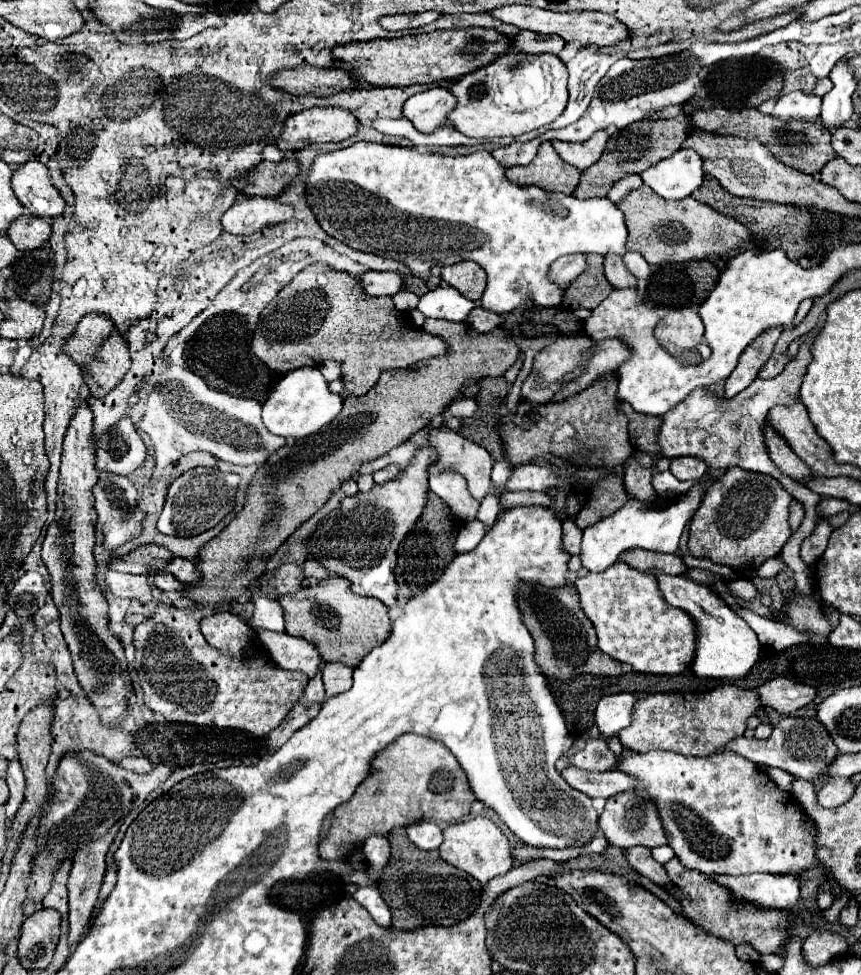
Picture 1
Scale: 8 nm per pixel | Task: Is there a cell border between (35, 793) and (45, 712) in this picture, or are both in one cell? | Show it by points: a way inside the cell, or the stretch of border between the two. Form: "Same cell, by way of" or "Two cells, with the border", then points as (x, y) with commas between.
Same cell, by way of (37, 753)

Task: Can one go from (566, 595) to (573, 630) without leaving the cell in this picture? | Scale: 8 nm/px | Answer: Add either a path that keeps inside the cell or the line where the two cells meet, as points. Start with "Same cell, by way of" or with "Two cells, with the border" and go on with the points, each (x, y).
Same cell, by way of (569, 614)

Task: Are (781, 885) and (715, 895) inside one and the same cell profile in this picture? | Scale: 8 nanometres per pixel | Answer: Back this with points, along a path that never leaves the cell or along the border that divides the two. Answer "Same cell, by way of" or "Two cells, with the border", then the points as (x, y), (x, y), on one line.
Two cells, with the border (710, 875), (719, 886), (724, 886), (728, 889), (730, 895), (734, 896), (738, 901), (753, 903), (761, 908), (785, 911), (792, 914)

